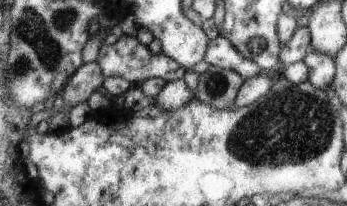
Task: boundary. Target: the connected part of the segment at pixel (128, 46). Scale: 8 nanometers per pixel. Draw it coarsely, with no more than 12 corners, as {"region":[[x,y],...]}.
{"region":[[118,33],[96,62],[105,77],[131,84],[183,79],[184,67]]}

